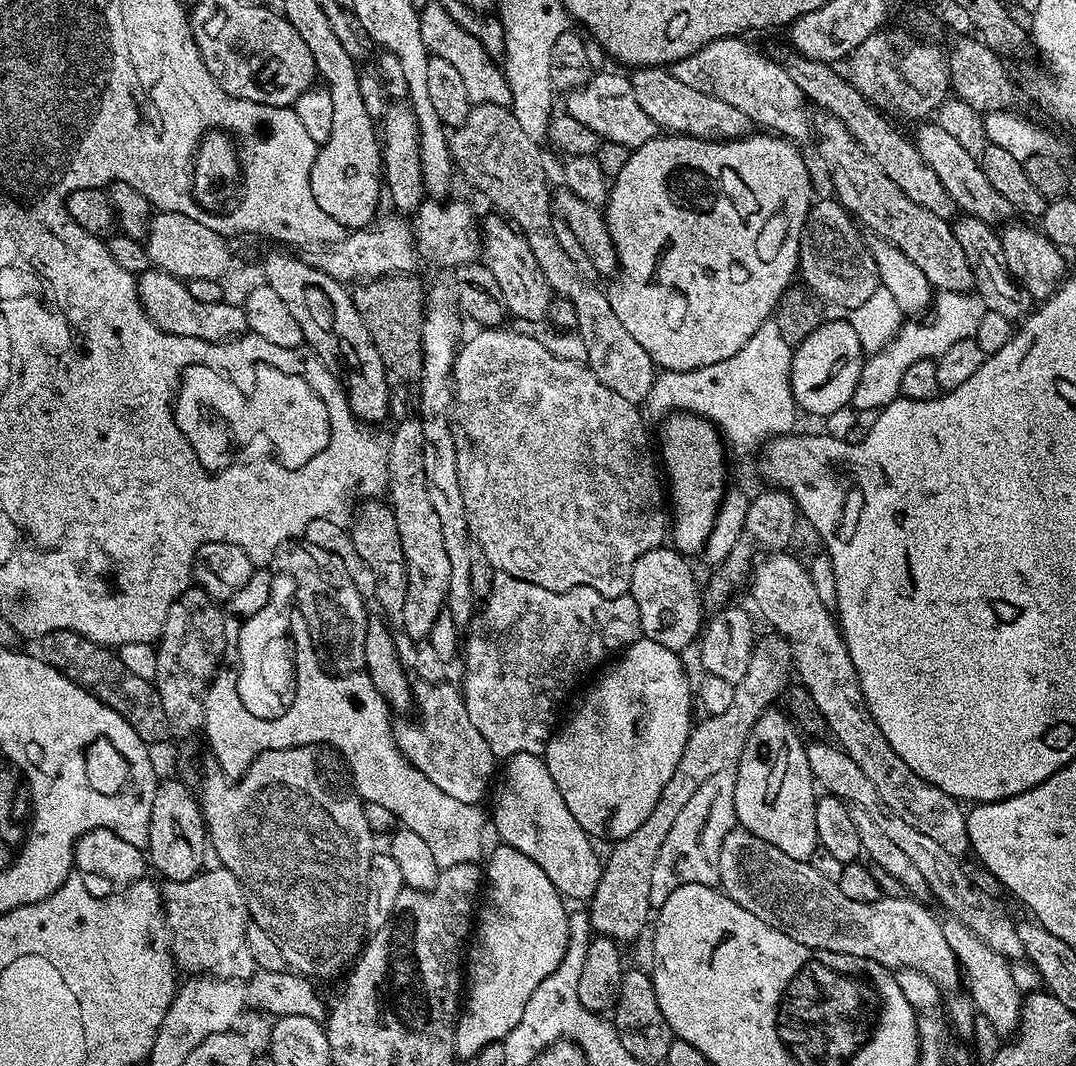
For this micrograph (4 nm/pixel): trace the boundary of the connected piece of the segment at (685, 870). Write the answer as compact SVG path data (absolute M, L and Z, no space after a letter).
M731 767L718 770L718 774L706 778L706 782L698 786L698 791L690 797L690 802L686 802L685 808L678 814L674 826L670 826L670 834L666 834L650 878L650 900L654 908L664 905L666 898L678 886L719 885L718 854L728 831L737 827L734 810L735 785L736 773Z

